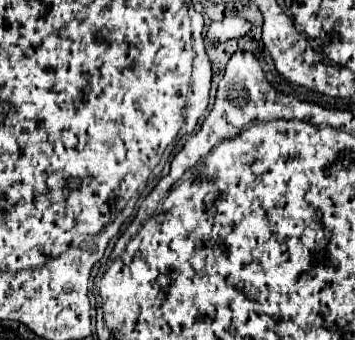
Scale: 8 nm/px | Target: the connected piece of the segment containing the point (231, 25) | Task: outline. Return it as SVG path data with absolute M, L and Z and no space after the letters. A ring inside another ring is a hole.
M225 17L221 21L211 23L207 37L211 41L229 41L229 39L237 39L247 35L251 29L251 23L243 17Z

